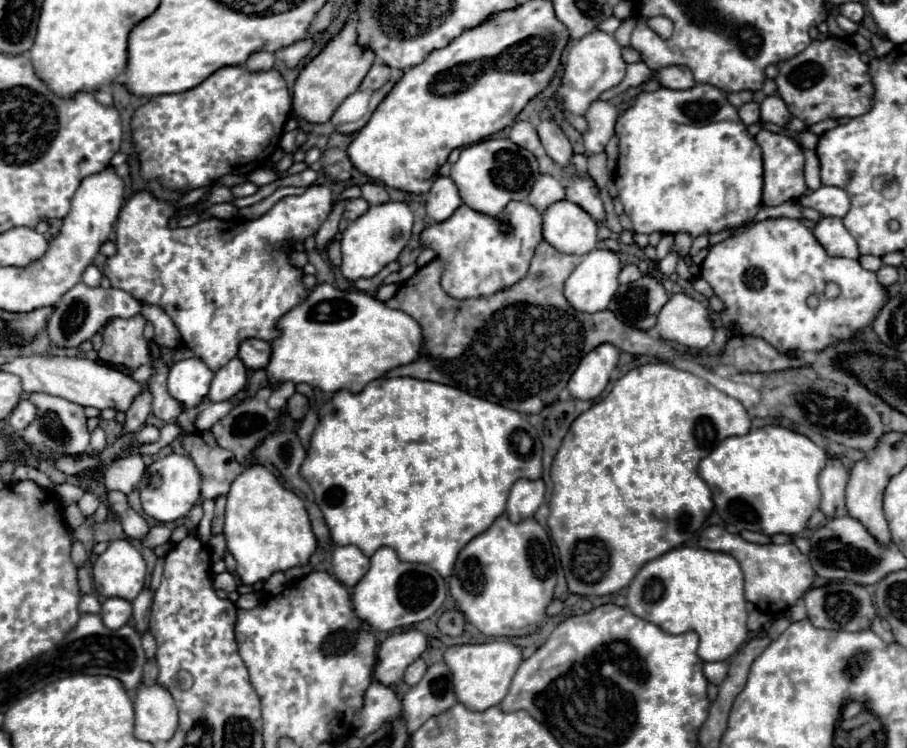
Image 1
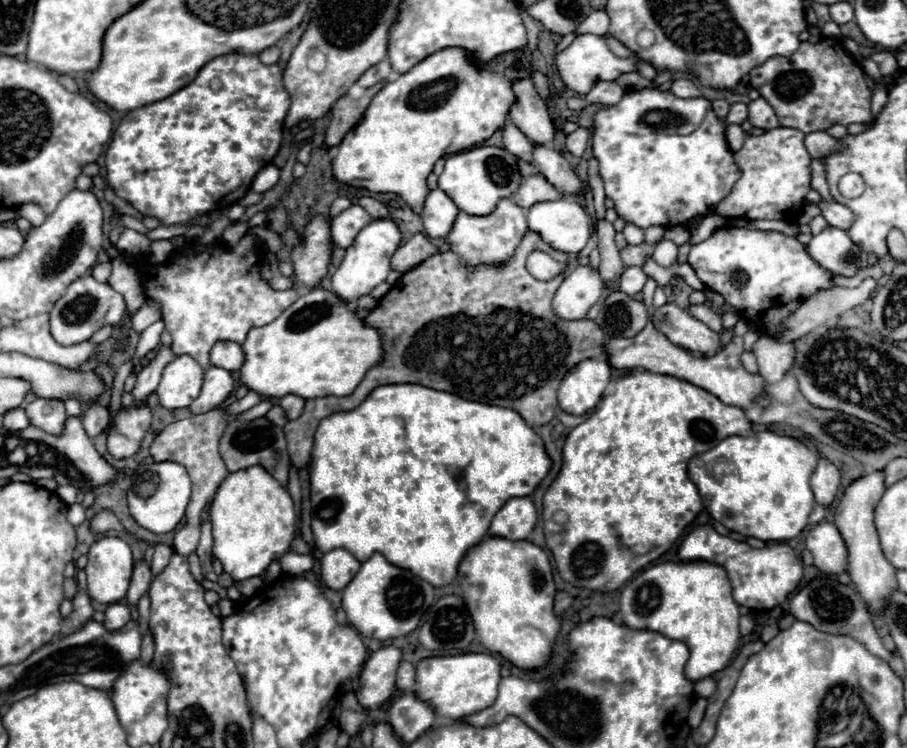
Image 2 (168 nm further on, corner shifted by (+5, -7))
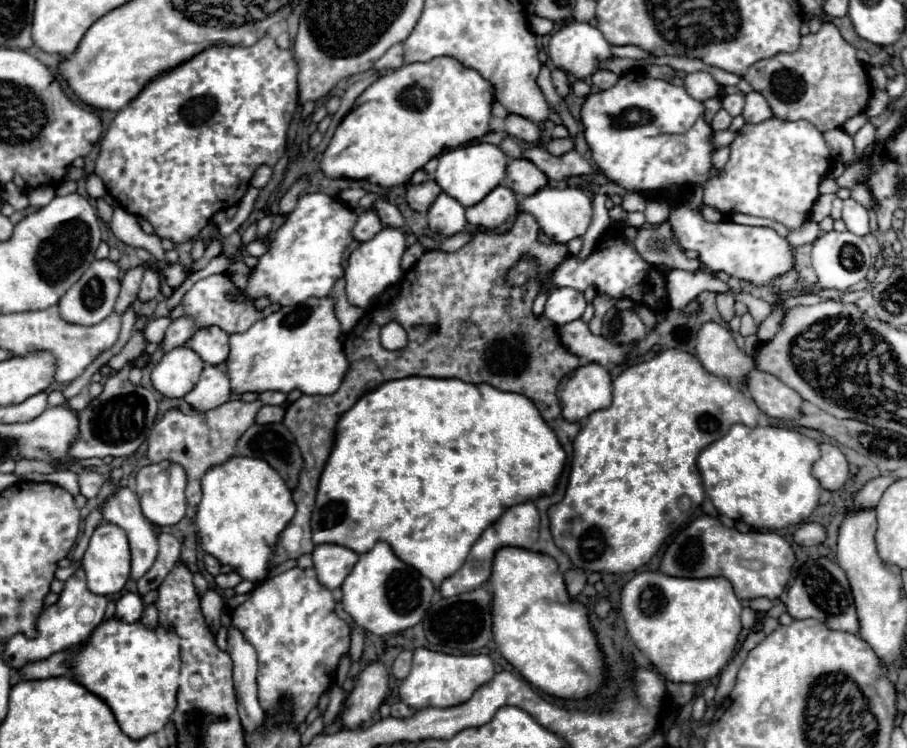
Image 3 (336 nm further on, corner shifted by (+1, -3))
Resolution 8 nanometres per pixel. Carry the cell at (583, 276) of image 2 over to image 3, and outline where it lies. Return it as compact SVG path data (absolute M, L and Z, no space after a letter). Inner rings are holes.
M555 288L549 292L549 300L545 304L545 316L557 324L569 324L571 320L579 320L583 316L587 302L579 290L573 288Z

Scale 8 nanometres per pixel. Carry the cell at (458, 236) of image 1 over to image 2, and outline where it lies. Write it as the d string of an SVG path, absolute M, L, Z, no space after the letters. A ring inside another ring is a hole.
M503 198L489 216L469 216L459 212L453 230L447 234L447 244L451 250L467 264L499 264L499 260L507 260L511 252L517 248L519 240L527 232L527 216L525 210L519 208L511 198Z

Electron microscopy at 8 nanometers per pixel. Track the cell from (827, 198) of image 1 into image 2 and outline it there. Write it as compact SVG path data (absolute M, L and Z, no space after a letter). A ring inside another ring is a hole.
M821 202L821 210L823 210L823 218L841 230L849 230L853 224L853 212L837 202Z

